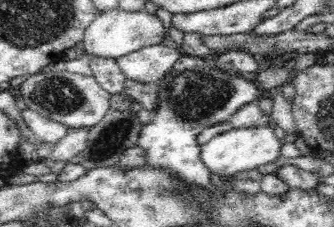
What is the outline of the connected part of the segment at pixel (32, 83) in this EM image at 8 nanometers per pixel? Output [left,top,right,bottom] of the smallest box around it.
[16,69,112,129]

